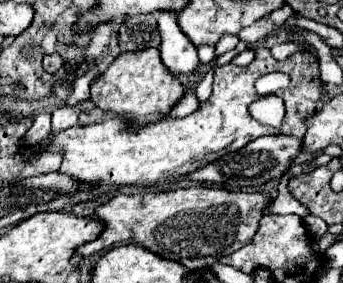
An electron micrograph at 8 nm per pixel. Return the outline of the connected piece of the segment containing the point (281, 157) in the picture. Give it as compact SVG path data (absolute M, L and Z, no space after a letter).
M269 135L259 137L251 143L247 143L243 149L235 153L227 153L221 157L221 161L213 161L213 165L207 165L205 169L199 169L197 173L191 173L187 179L207 183L207 185L225 185L229 191L249 191L249 193L265 193L267 197L277 195L277 185L281 177L287 173L289 165L295 161L295 157L301 153L303 141L289 135Z

